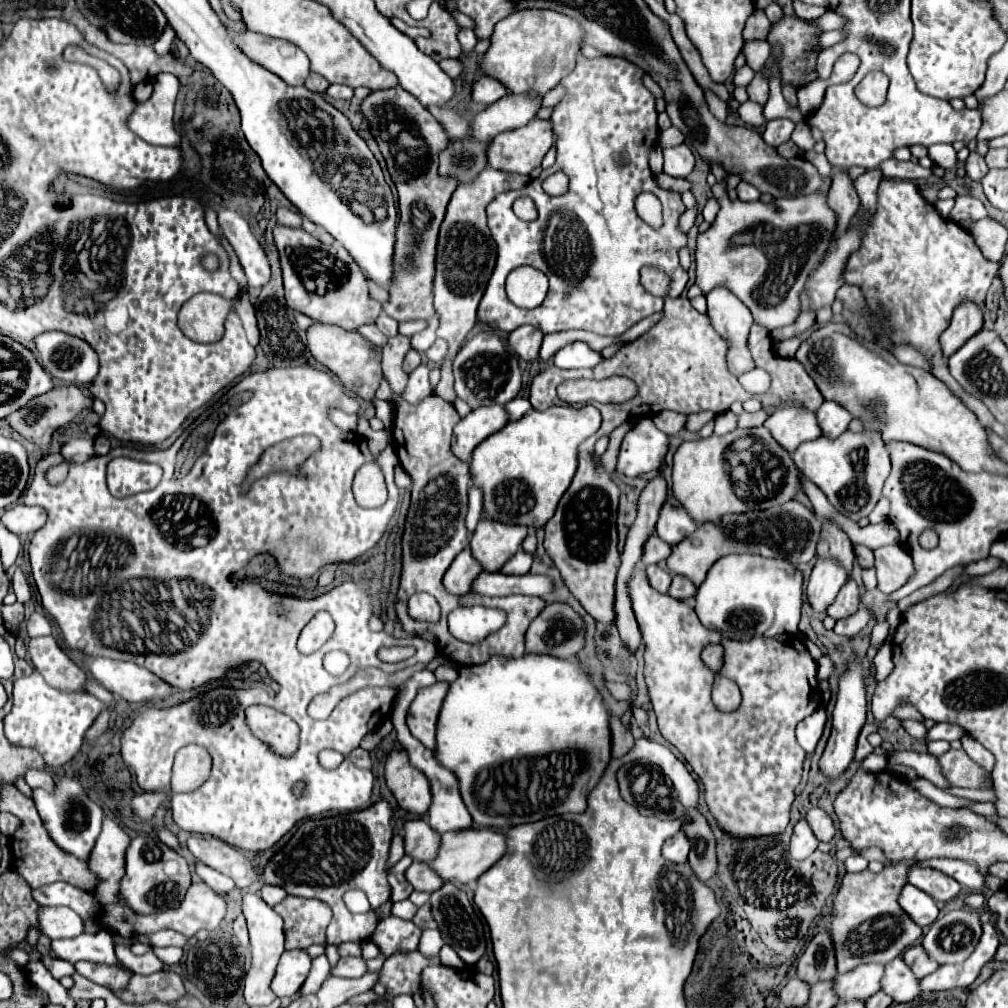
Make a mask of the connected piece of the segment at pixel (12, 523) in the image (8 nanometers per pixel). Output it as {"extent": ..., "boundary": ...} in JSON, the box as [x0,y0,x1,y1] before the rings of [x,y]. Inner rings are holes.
{"extent":[1,504,47,536],"boundary":[[[15,504],[3,512],[1,520],[9,532],[17,536],[27,536],[43,528],[43,524],[47,522],[47,512],[39,506]]]}

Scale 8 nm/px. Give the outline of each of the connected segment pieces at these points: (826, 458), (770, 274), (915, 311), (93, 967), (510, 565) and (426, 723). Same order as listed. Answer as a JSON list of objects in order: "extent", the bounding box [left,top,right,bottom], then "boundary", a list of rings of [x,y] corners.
[{"extent":[793,430,891,522],"boundary":[[[847,430],[833,440],[821,436],[817,440],[799,446],[793,452],[793,460],[799,472],[807,480],[817,484],[827,494],[829,502],[853,522],[859,522],[861,518],[869,516],[869,512],[875,508],[877,500],[881,498],[881,488],[891,470],[889,452],[879,432],[855,434]]]},{"extent":[695,182,837,330],"boundary":[[[725,182],[715,184],[711,190],[719,198],[721,210],[709,230],[697,236],[695,284],[703,294],[719,286],[729,288],[751,310],[755,322],[767,330],[793,324],[801,312],[799,294],[835,234],[837,220],[825,202],[827,196],[809,194],[763,204],[759,200],[731,202],[725,192]]]},{"extent":[845,178,999,390],"boundary":[[[883,178],[879,184],[877,212],[871,218],[871,228],[867,230],[861,248],[851,254],[845,266],[845,282],[861,288],[867,304],[873,308],[883,328],[887,328],[887,332],[893,332],[893,336],[889,338],[893,344],[907,344],[921,352],[931,366],[931,374],[943,380],[953,390],[957,382],[953,380],[947,370],[947,364],[943,362],[939,350],[939,336],[951,322],[953,310],[961,302],[975,302],[979,306],[985,304],[985,294],[997,270],[999,264],[989,262],[981,254],[971,234],[965,232],[953,220],[945,220],[937,212],[937,208],[921,196],[919,188],[913,182]]]},{"extent":[75,962,131,990],"boundary":[[[77,962],[75,970],[89,978],[91,982],[97,982],[101,986],[115,990],[123,990],[131,978],[131,974],[123,966],[107,966],[107,964],[93,964],[93,962]]]},{"extent":[501,550,533,574],"boundary":[[[519,550],[519,552],[501,568],[501,572],[503,572],[503,574],[527,574],[529,568],[531,568],[531,562],[533,562],[533,556],[527,554],[527,552],[523,552],[523,550]]]},{"extent":[407,682,449,748],"boundary":[[[435,682],[433,686],[421,688],[407,710],[407,726],[411,734],[425,746],[435,748],[435,730],[441,702],[449,690],[449,682]]]}]

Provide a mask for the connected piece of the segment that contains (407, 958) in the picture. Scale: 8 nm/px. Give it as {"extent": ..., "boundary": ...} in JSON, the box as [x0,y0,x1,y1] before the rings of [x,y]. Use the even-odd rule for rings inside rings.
{"extent":[379,950,441,998],"boundary":[[[419,950],[395,954],[385,960],[381,968],[383,980],[379,980],[379,984],[385,986],[385,994],[391,998],[397,994],[415,994],[419,990],[421,970],[431,964],[441,964],[439,956],[423,956]]]}

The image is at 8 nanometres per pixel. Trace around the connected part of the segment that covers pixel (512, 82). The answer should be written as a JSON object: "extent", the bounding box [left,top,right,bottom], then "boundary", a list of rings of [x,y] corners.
{"extent":[481,10,583,96],"boundary":[[[519,10],[495,24],[491,46],[481,62],[481,72],[497,78],[509,94],[535,92],[537,96],[545,96],[573,70],[581,36],[583,30],[569,16],[553,10]]]}

